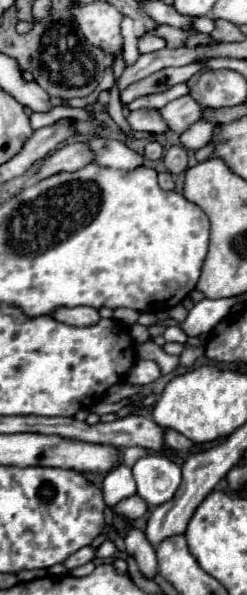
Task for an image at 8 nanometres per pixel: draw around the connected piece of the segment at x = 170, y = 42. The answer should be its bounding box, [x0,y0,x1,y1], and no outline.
[153,24,189,48]

